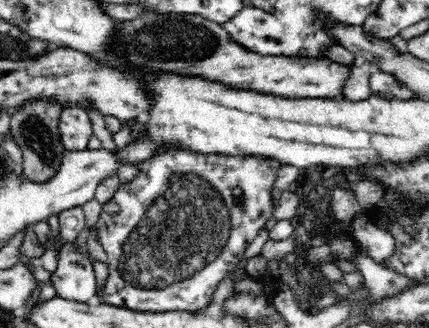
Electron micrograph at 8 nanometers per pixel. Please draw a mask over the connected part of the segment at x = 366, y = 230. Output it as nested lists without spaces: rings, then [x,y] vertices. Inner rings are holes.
[[[357,215],[352,221],[354,239],[359,241],[361,251],[376,262],[383,263],[393,253],[395,243],[388,239],[383,228],[375,227],[367,217]]]

